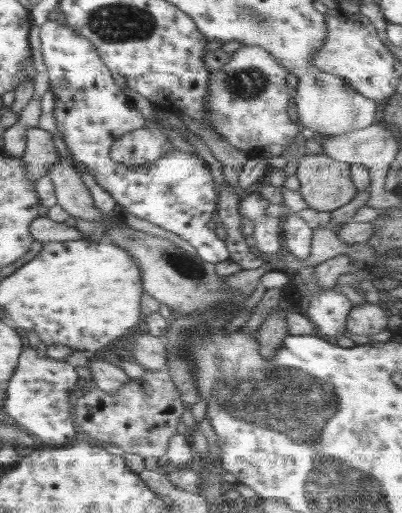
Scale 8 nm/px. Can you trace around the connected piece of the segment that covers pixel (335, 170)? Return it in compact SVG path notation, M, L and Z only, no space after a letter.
M307 153L298 160L296 175L299 179L299 192L309 208L331 212L349 203L358 193L350 175L350 164L327 156L325 153Z

